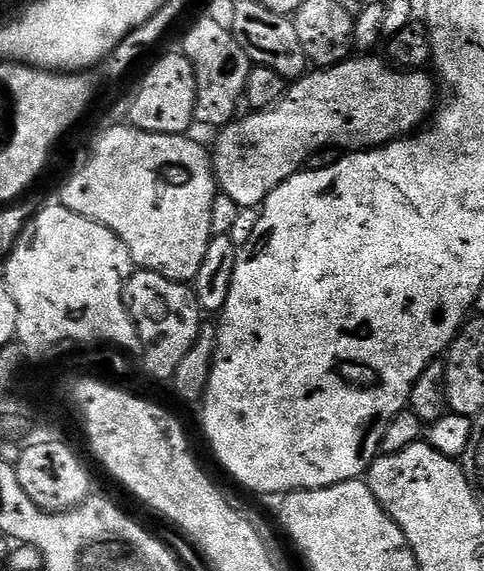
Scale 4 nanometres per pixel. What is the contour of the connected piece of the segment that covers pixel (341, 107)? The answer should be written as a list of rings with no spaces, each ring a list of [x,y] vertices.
[[[374,55],[356,57],[343,61],[341,65],[331,65],[307,72],[289,86],[291,89],[287,91],[286,98],[275,109],[267,108],[265,111],[251,112],[251,117],[246,117],[243,121],[235,119],[215,136],[219,137],[214,141],[214,149],[212,145],[214,180],[218,182],[221,192],[236,199],[239,210],[257,210],[272,190],[280,187],[280,183],[287,181],[293,173],[299,172],[305,166],[306,158],[311,157],[319,149],[327,147],[337,147],[339,150],[342,148],[342,151],[377,149],[380,145],[389,145],[391,141],[413,134],[423,124],[421,121],[426,116],[426,120],[431,116],[436,100],[434,101],[435,78],[433,76],[430,78],[429,72],[399,71],[385,60],[377,61]]]

